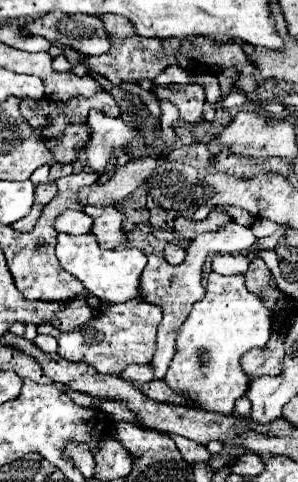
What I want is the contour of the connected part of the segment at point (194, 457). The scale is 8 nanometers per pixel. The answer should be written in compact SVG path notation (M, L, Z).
M180 435L173 436L173 439L184 460L191 465L207 462L212 456L205 445L198 444Z

